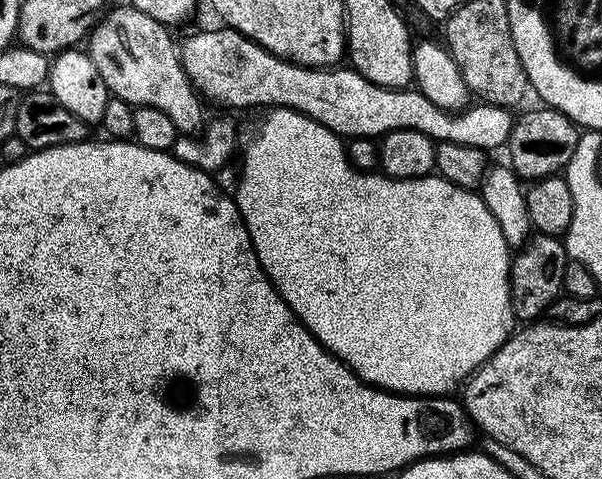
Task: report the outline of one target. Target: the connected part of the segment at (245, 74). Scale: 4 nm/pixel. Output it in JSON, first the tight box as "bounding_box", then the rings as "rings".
{"bounding_box":[178,28,513,151],"rings":[[[218,28],[195,33],[178,46],[185,75],[207,101],[216,101],[231,109],[259,109],[262,105],[271,109],[292,109],[321,123],[321,127],[329,127],[329,131],[344,139],[382,139],[393,131],[421,131],[421,135],[436,143],[465,143],[465,147],[492,151],[502,150],[511,137],[513,113],[510,109],[486,103],[471,103],[458,111],[442,109],[433,99],[425,99],[417,87],[381,87],[369,83],[365,75],[350,67],[314,69],[298,65],[273,55],[235,29]]]}

